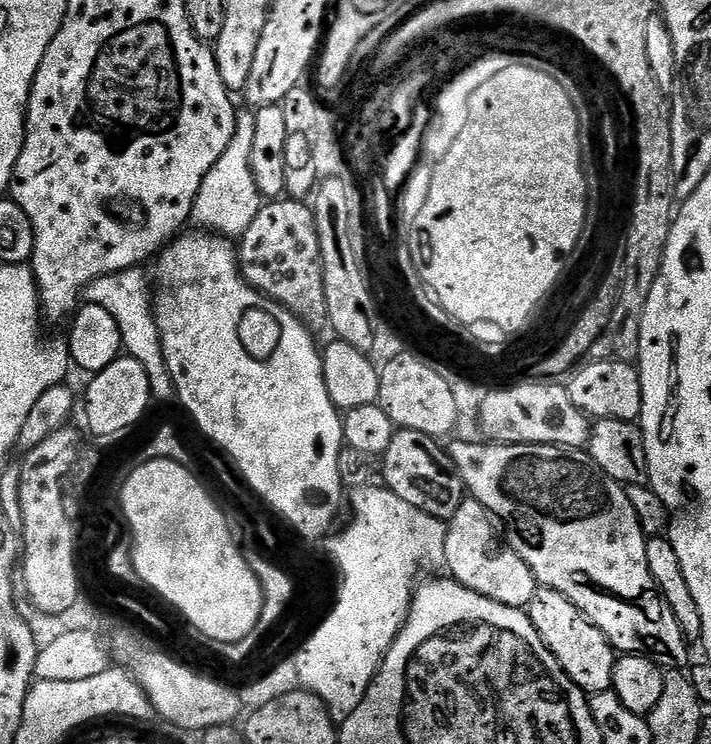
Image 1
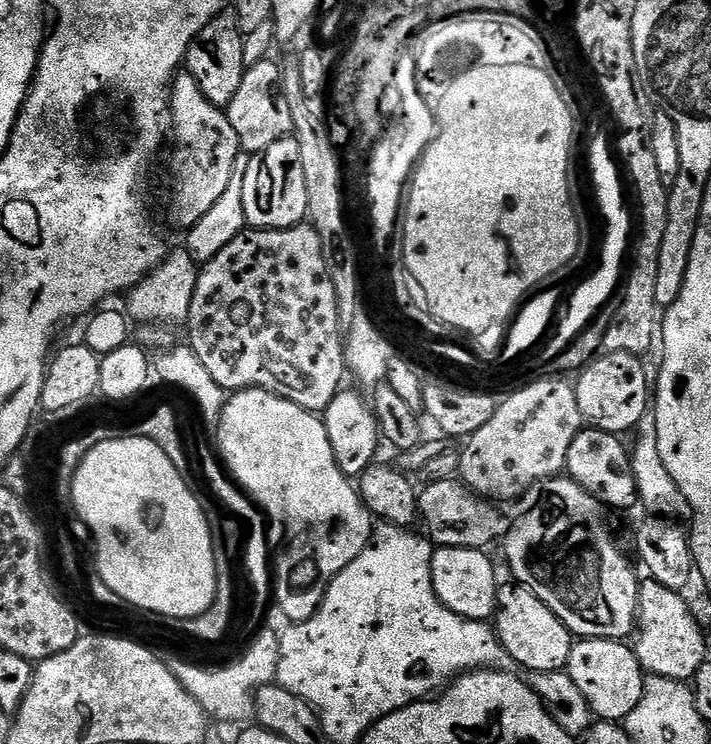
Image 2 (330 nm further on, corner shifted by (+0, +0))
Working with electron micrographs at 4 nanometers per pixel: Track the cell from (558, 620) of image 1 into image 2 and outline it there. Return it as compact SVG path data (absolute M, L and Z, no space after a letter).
M515 582L501 583L496 593L494 631L496 639L510 654L513 665L524 667L528 672L558 672L567 669L572 653L572 631L562 623L528 588Z

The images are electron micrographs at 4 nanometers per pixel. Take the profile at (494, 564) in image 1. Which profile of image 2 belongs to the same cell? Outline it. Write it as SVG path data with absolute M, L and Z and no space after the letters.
M437 547L432 554L432 585L436 597L463 620L493 619L496 611L496 593L498 579L496 568L488 557L487 551L479 548L444 548Z

